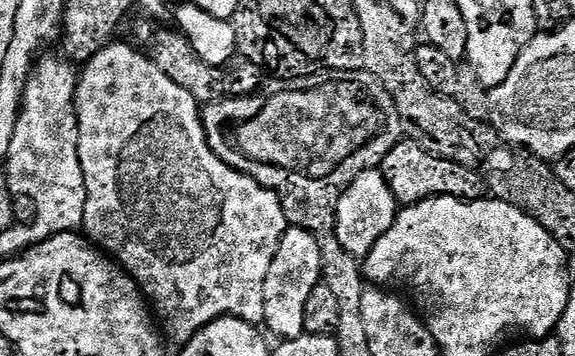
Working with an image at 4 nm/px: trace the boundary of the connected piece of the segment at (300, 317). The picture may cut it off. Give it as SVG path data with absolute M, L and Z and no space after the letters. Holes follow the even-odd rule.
M294 225L288 226L285 230L285 235L281 238L280 249L277 251L276 257L273 259L271 267L265 275L265 291L279 292L279 295L275 295L275 297L281 297L283 301L287 301L287 303L293 305L293 307L291 307L287 313L281 313L281 315L269 313L269 317L273 317L271 322L267 324L270 332L277 333L279 335L278 338L281 338L282 340L295 339L304 335L307 327L307 308L309 299L314 287L316 287L322 280L322 271L323 265L321 251L319 251L319 245L317 245L315 237L312 236L309 231L306 231L306 229ZM303 251L312 251L312 269L309 269L307 265L303 265L303 256L301 256Z

